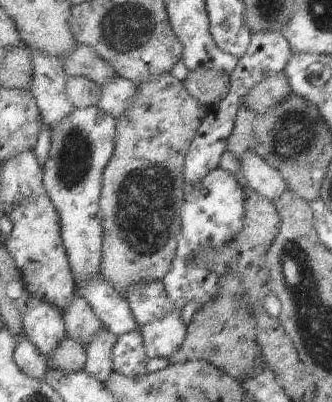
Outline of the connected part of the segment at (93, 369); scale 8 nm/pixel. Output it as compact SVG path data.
M105 329L95 337L96 341L85 345L86 363L84 370L100 383L104 383L108 379L108 375L112 375L115 372L112 363L112 348L116 343L117 335Z

